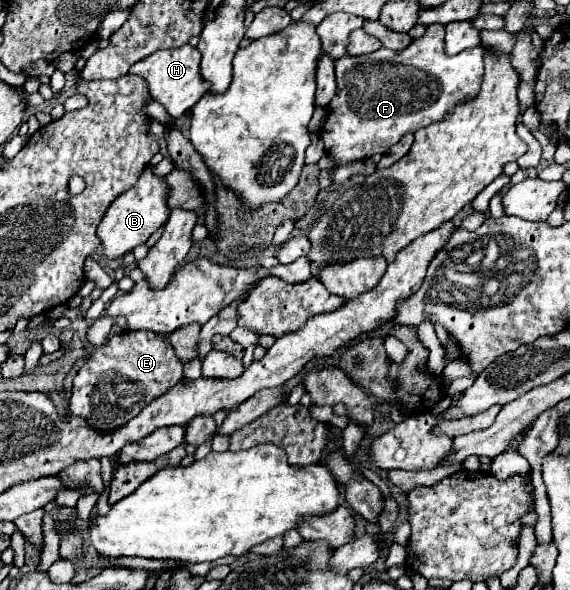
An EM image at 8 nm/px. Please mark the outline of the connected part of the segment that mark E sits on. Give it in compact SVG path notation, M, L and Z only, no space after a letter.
M121 331L113 337L109 337L107 343L101 345L75 375L71 399L69 399L69 411L71 411L71 415L83 417L93 429L111 431L111 429L127 423L145 405L149 405L155 397L163 395L169 387L173 387L181 379L183 379L183 363L175 357L173 347L169 343L169 335L151 333L151 331Z

